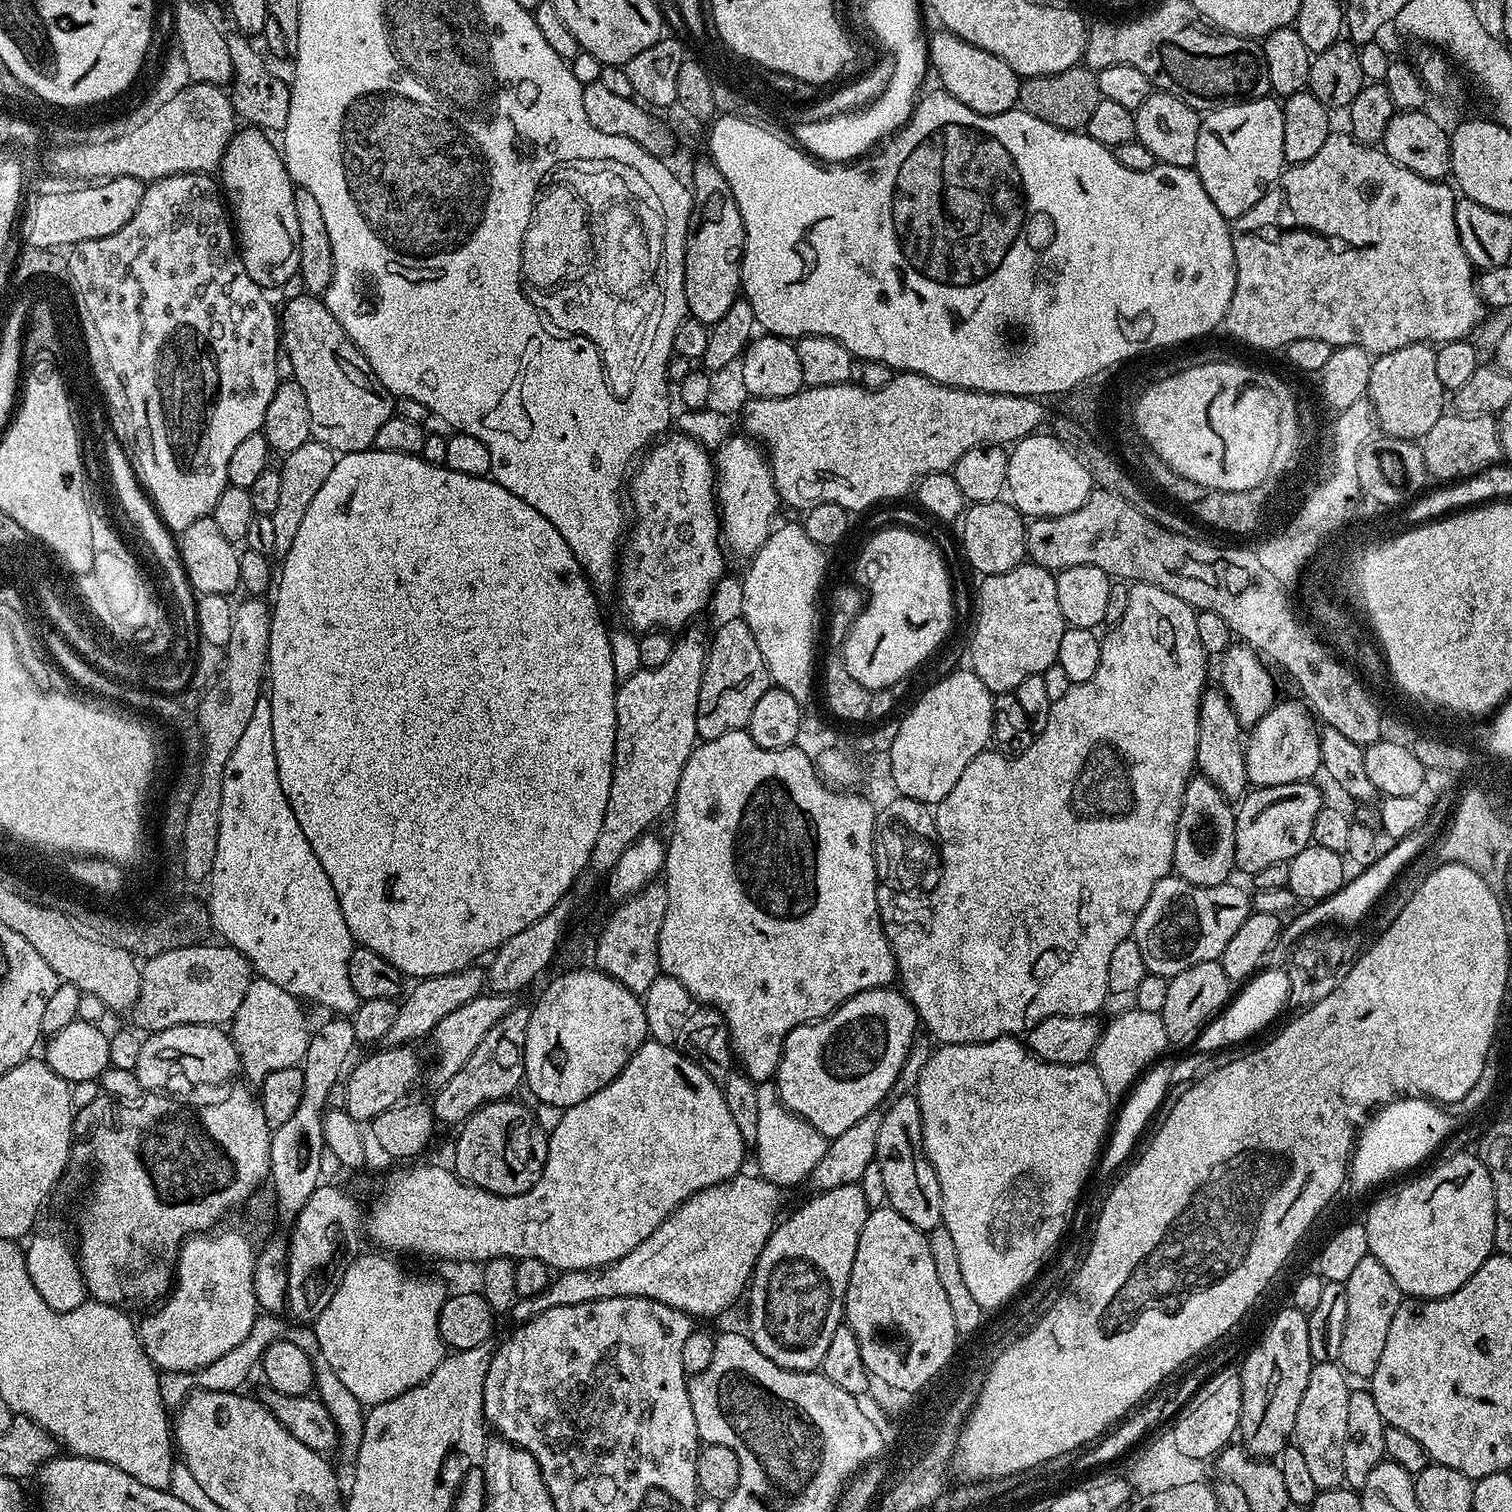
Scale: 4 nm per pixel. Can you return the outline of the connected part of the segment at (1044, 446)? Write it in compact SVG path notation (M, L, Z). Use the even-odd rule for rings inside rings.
M1033 434L1017 440L1008 452L1006 492L1011 503L1028 518L1070 514L1070 510L1078 510L1078 506L1082 506L1082 502L1086 502L1088 495L1094 491L1090 473L1072 449L1052 434L1044 435Z

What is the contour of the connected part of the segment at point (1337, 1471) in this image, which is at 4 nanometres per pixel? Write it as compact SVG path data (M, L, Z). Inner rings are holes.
M1316 1362L1310 1370L1310 1382L1306 1382L1306 1394L1302 1394L1302 1403L1298 1406L1296 1431L1294 1433L1294 1446L1306 1454L1306 1463L1314 1486L1318 1490L1325 1488L1339 1488L1344 1484L1344 1471L1342 1470L1342 1454L1346 1450L1346 1410L1350 1406L1348 1397L1348 1376L1339 1363Z

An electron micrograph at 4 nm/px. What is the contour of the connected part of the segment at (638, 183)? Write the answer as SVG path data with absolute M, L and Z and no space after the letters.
M584 156L584 160L572 160L572 164L560 164L556 172L556 184L544 192L540 208L536 208L536 220L532 220L532 232L528 232L528 244L522 244L520 274L524 294L535 306L541 317L557 333L566 336L581 336L592 340L656 340L660 327L664 324L664 311L668 301L668 256L664 256L664 240L668 237L668 216L662 198L656 188L644 177L640 168L624 164L624 160L612 160L612 156Z

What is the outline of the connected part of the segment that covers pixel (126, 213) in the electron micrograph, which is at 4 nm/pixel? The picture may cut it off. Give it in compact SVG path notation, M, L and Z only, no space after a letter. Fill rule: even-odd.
M113 176L103 182L93 183L91 186L76 186L73 192L48 192L45 196L40 196L36 200L36 205L32 208L32 213L26 216L26 224L28 220L28 244L31 245L33 249L59 249L59 244L68 244L67 246L75 246L81 244L83 240L97 240L98 238L106 238L110 234L114 234L118 230L122 230L122 226L126 226L130 222L130 218L134 218L134 214L138 210L138 206L142 202L144 197L144 190L146 184L145 181L135 180L129 176Z

